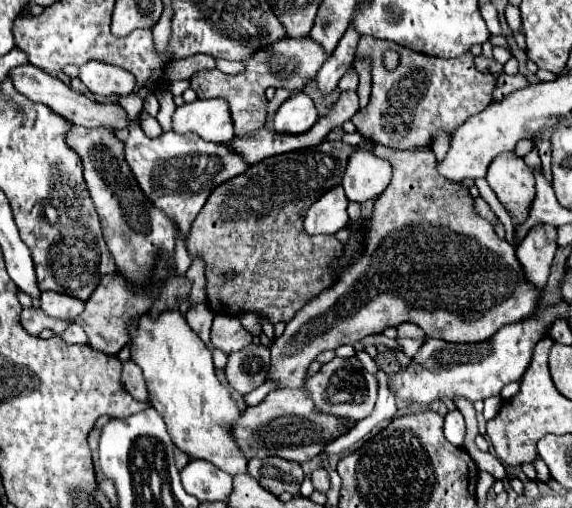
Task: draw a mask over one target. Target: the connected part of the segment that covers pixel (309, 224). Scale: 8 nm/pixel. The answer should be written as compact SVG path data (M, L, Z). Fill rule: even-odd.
M338 184L338 188L328 190L324 196L320 196L320 200L316 200L304 218L304 228L308 234L336 234L340 228L348 226L348 214L346 214L346 206L348 206L348 198L344 196L344 188Z

